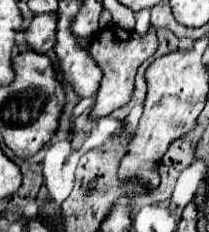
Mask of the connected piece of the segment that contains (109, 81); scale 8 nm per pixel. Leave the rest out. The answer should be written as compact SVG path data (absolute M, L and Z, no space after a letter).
M109 25L93 37L89 51L93 53L95 61L101 65L103 79L101 79L101 87L97 93L97 101L91 109L91 117L109 115L115 109L119 109L131 101L133 91L135 91L135 73L143 61L147 61L149 57L155 55L157 47L159 47L159 39L157 39L153 25L149 27L149 31L145 35L137 33L135 29L131 31L131 29L123 29L119 25Z

